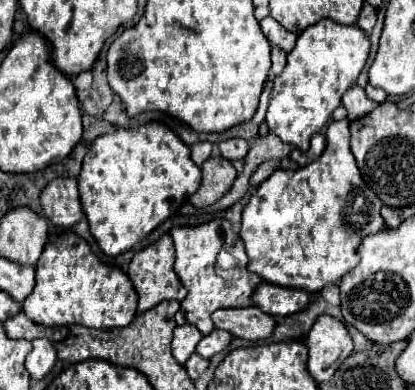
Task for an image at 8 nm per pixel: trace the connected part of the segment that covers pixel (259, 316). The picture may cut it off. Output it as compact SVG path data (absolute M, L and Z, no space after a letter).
M254 306L216 310L212 314L212 322L214 328L226 330L234 338L244 338L244 340L264 340L272 334L272 328L276 324L272 316Z

